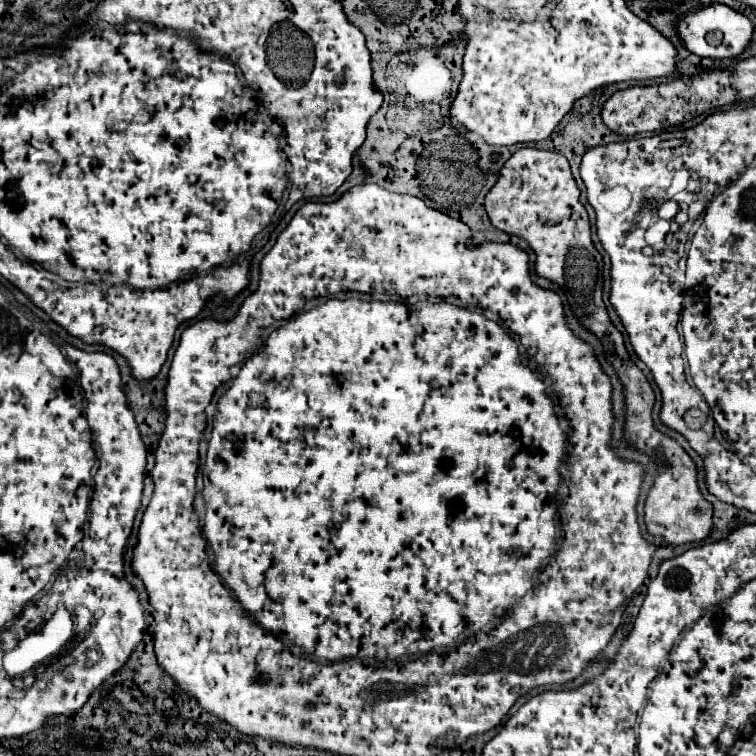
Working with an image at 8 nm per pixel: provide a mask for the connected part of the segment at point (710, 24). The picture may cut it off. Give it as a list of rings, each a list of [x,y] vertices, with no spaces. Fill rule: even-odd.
[[[711,3],[707,7],[701,7],[701,9],[693,9],[693,11],[687,11],[679,17],[679,21],[675,23],[675,29],[677,29],[677,35],[679,39],[683,41],[685,49],[689,49],[691,53],[699,55],[699,57],[713,57],[713,59],[729,59],[729,57],[737,57],[739,53],[743,53],[743,49],[749,45],[751,41],[751,35],[753,35],[753,25],[751,21],[733,11],[731,7],[727,5],[721,5],[721,3]],[[709,31],[721,31],[723,33],[723,41],[719,47],[713,47],[705,41],[705,35]]]

